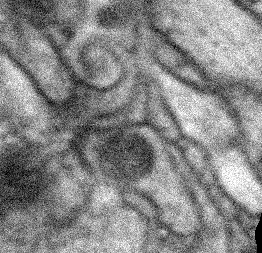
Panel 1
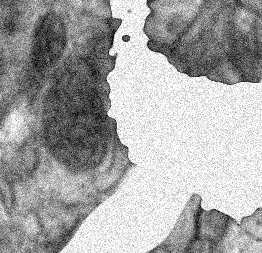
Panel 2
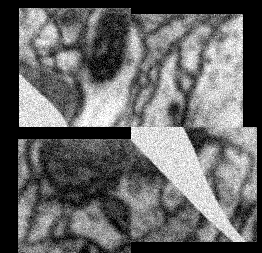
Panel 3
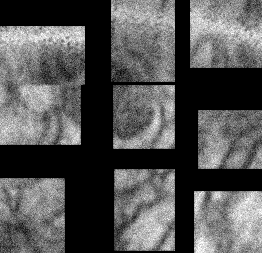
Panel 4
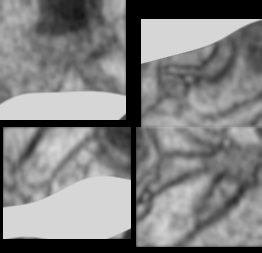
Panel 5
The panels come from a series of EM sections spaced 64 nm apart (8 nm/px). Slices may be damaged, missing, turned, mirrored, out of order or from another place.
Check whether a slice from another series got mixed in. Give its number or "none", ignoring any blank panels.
none

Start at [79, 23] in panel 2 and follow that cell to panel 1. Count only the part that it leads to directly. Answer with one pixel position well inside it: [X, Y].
[90, 103]

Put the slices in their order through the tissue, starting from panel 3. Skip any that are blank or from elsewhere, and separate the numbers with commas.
3, 5, 1, 4, 2

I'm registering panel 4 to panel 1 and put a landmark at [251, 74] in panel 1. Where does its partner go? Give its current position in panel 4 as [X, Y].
[232, 250]

